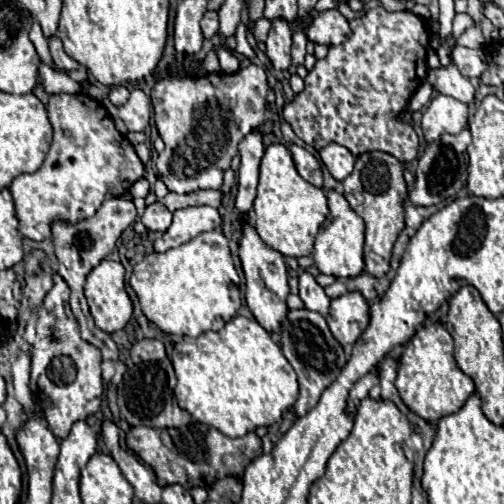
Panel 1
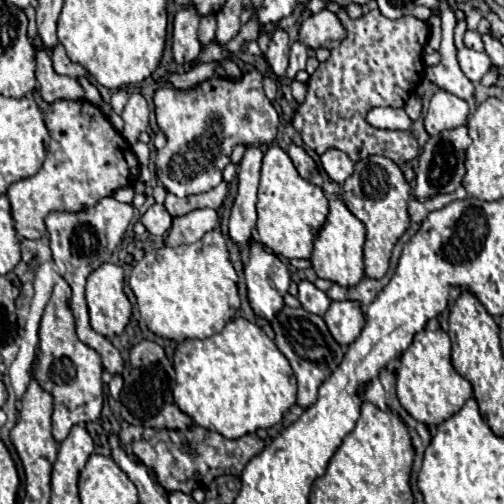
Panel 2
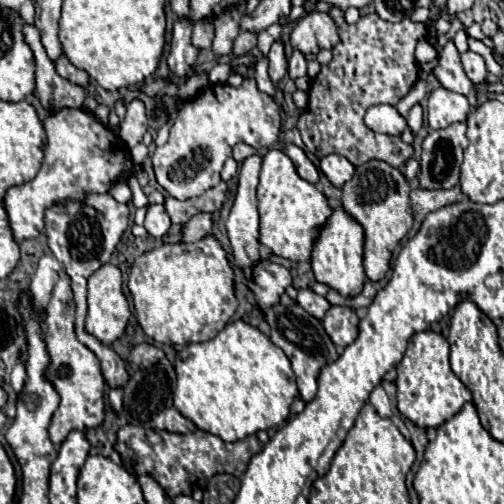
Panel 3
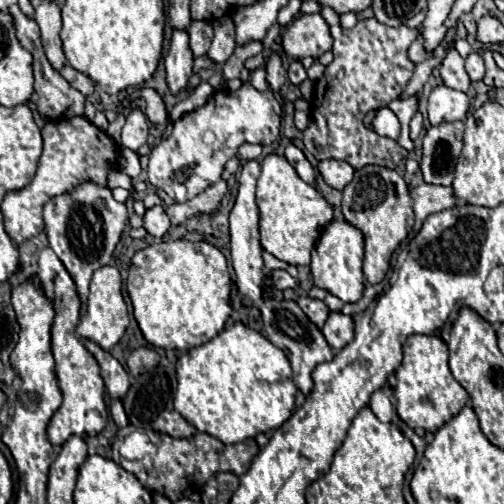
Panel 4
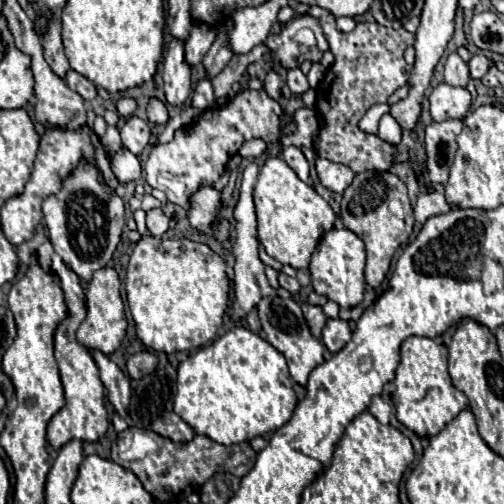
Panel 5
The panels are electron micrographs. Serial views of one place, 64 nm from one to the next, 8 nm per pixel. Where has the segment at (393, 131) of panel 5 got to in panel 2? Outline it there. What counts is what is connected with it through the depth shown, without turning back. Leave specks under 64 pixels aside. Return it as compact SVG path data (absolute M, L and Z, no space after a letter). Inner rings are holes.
M374 108L368 114L368 122L376 128L410 128L412 120L402 108Z

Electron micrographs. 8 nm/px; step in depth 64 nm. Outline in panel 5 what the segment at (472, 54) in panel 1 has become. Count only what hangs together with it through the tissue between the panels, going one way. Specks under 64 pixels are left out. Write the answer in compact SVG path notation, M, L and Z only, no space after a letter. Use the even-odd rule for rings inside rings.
M480 54L472 56L470 62L468 62L468 68L470 68L470 76L472 76L472 80L480 80L480 78L488 72L490 66L492 66L492 60L490 60L490 58L480 56Z

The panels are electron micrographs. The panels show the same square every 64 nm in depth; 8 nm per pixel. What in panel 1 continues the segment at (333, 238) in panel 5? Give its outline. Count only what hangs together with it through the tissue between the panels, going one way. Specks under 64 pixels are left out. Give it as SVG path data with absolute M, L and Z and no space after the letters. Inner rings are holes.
M330 190L326 194L328 198L328 208L330 214L324 220L318 236L316 236L316 244L314 244L314 262L318 266L318 270L322 274L332 274L336 278L348 278L348 276L358 276L364 270L362 264L362 248L364 248L364 220L350 208L350 204L346 202L346 198L336 192Z

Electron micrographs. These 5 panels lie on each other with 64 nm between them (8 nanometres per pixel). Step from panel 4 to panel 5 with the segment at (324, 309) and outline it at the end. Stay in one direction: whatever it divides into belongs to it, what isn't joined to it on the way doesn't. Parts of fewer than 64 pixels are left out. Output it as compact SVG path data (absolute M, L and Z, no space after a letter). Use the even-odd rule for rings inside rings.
M302 302L300 306L302 306L304 318L306 318L308 326L312 328L312 332L314 332L316 336L320 336L322 328L324 328L324 324L326 324L326 316L324 316L322 308L320 308L320 306L312 306L312 304L308 304L308 302Z

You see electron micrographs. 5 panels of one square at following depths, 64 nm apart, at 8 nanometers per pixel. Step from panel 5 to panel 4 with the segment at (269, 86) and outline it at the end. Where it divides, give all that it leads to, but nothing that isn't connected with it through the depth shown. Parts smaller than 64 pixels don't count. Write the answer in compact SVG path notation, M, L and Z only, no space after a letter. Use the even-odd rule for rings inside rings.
M274 52L270 58L268 58L268 64L266 64L266 80L272 88L272 92L278 92L280 86L286 82L286 68L282 66L282 58L278 52Z

